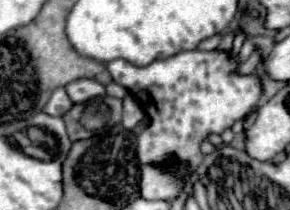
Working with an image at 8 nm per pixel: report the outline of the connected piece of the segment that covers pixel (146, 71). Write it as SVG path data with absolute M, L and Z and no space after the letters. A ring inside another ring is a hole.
M186 50L166 60L156 60L152 66L132 66L126 60L108 62L114 82L128 88L140 102L150 124L138 136L140 164L154 166L184 166L184 182L202 164L202 142L210 134L222 134L234 122L244 120L256 110L264 84L256 74L238 72L240 58L224 50Z

